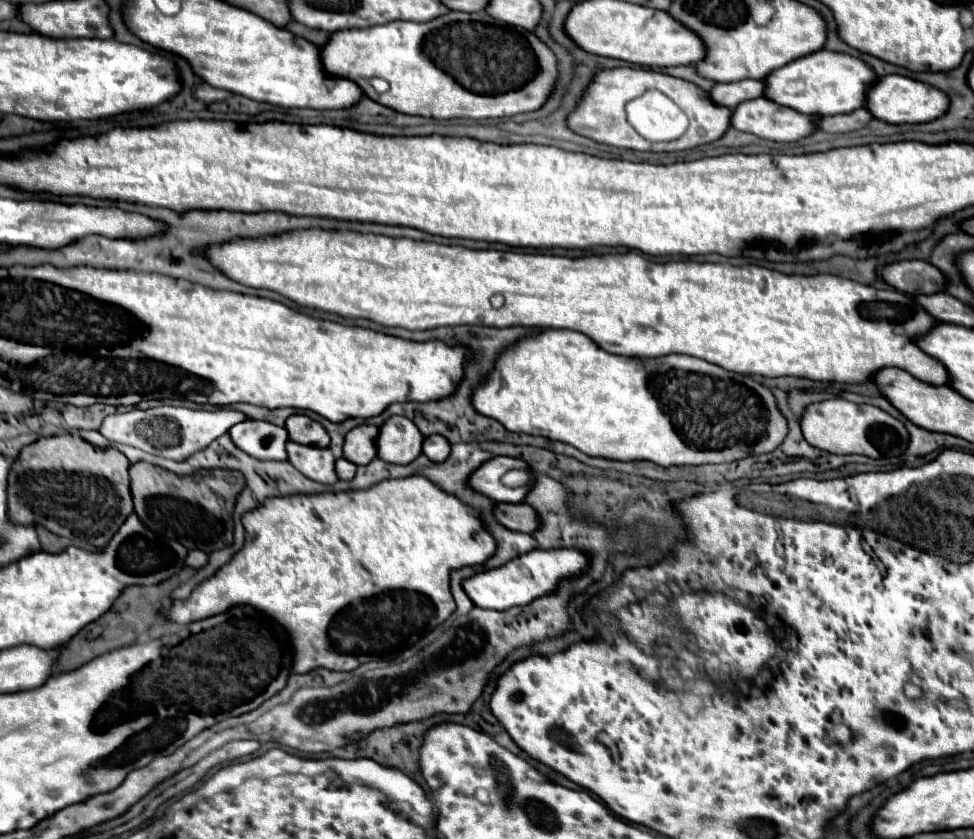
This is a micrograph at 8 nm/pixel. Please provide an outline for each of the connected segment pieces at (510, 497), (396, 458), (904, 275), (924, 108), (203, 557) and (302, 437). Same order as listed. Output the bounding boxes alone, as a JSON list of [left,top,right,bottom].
[[468,457,528,503],[378,417,422,465],[880,261,948,295],[866,75,948,125],[184,549,208,569],[286,415,330,447]]

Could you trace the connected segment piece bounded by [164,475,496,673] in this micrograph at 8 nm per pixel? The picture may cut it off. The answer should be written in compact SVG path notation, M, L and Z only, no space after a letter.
M412 475L406 479L388 479L380 481L370 489L362 491L340 491L340 493L318 493L318 495L290 495L290 497L270 497L260 507L248 511L242 517L242 525L246 529L244 547L240 553L236 553L230 563L226 563L216 575L210 579L204 579L186 601L174 599L170 607L164 611L164 617L168 623L176 625L188 625L206 617L214 617L218 613L228 611L232 605L250 605L256 607L256 611L264 611L272 621L280 623L288 631L290 647L292 647L292 673L310 673L318 667L326 667L332 671L354 671L362 663L368 661L380 661L380 659L394 659L394 637L396 637L396 657L410 645L414 645L418 639L422 639L426 633L430 633L434 627L444 623L456 609L452 593L450 593L450 571L460 569L464 565L476 565L484 563L488 555L494 553L496 543L492 535L484 529L480 519L472 509L462 505L456 497L446 495L440 491L434 483L430 483L426 477Z

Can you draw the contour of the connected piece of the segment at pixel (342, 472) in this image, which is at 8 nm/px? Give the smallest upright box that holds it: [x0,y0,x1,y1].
[336,459,356,481]

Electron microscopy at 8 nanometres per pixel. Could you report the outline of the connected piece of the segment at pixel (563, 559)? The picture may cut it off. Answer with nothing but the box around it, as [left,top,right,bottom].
[464,549,588,611]

